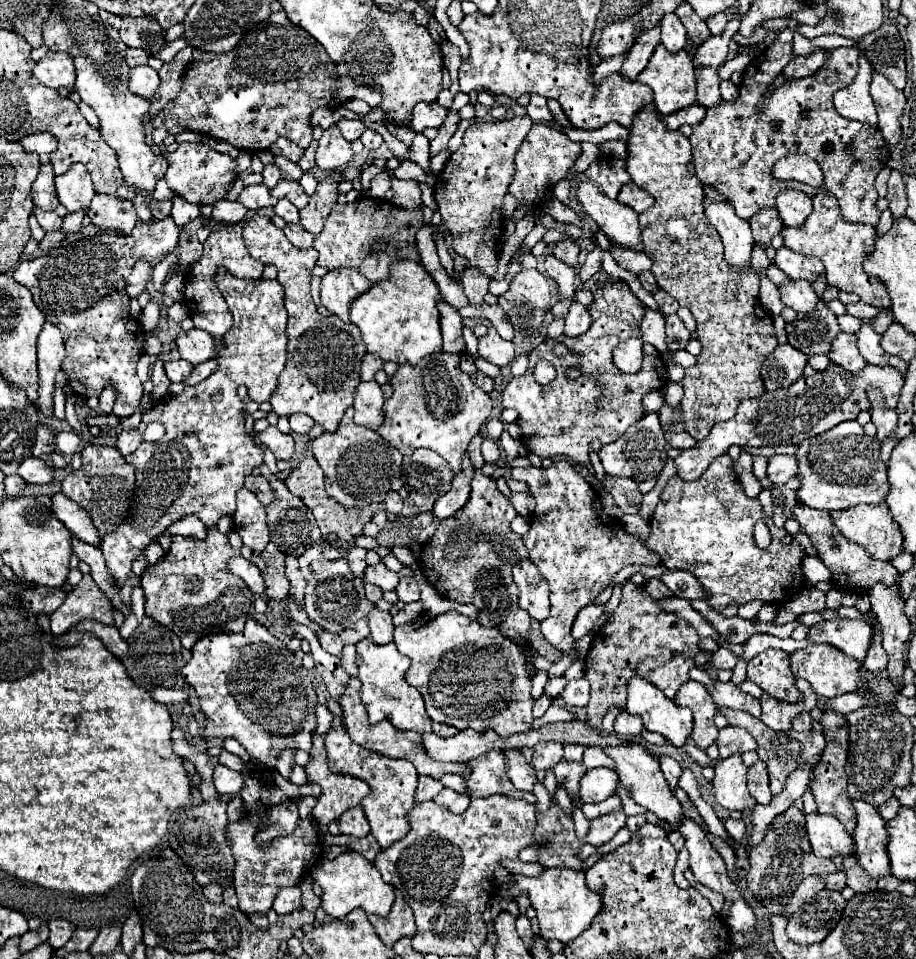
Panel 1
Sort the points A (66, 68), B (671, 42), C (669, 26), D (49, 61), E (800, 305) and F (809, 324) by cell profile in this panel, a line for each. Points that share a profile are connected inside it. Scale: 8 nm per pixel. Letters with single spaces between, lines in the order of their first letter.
A D
B C
E
F

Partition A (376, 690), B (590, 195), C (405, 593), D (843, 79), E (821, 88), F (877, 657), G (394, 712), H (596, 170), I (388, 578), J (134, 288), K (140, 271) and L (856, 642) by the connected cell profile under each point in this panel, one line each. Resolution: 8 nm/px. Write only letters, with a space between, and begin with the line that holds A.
A G
B
C
D E
F
H
I
J K
L

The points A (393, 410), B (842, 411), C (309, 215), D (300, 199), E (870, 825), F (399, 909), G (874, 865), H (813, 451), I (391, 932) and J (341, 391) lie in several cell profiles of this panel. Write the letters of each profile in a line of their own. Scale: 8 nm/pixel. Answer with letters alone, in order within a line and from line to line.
A
B
C
D
E G
F I
H
J

